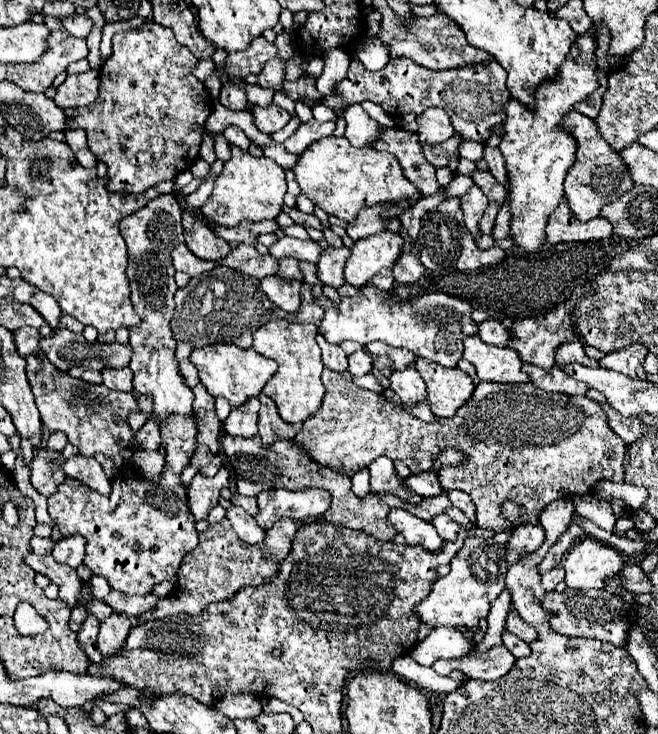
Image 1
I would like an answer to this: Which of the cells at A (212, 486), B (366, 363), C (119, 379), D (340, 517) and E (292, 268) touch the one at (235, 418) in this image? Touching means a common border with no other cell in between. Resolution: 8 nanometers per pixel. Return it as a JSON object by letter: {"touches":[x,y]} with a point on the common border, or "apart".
{"A":"apart","B":"apart","C":"apart","D":{"touches":[238,436]},"E":"apart"}

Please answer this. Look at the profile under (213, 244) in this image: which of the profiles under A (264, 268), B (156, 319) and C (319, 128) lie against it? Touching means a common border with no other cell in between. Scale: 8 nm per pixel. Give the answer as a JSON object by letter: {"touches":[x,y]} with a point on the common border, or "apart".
{"A":{"touches":[224,256]},"B":{"touches":[182,226]},"C":"apart"}

